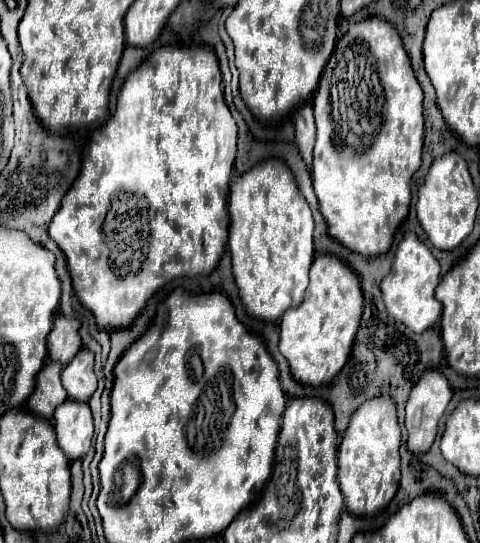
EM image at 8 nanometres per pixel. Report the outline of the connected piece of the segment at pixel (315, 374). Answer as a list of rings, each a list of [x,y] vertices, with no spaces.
[[[330,254],[316,256],[310,268],[310,284],[306,288],[304,302],[298,308],[286,310],[280,320],[280,352],[288,360],[294,380],[310,386],[330,384],[348,360],[360,324],[360,316],[362,316],[362,288],[356,272],[338,256],[330,256]]]

